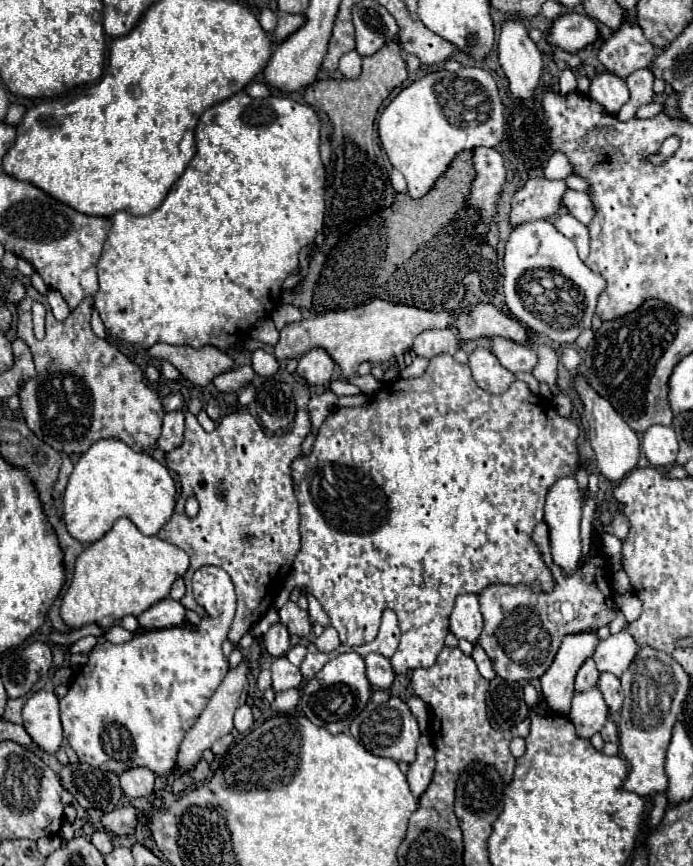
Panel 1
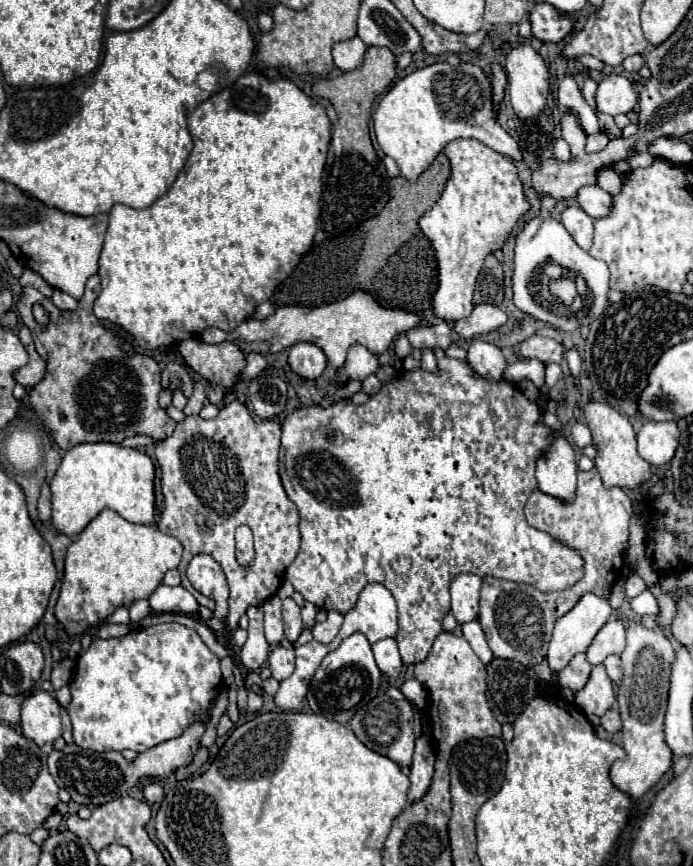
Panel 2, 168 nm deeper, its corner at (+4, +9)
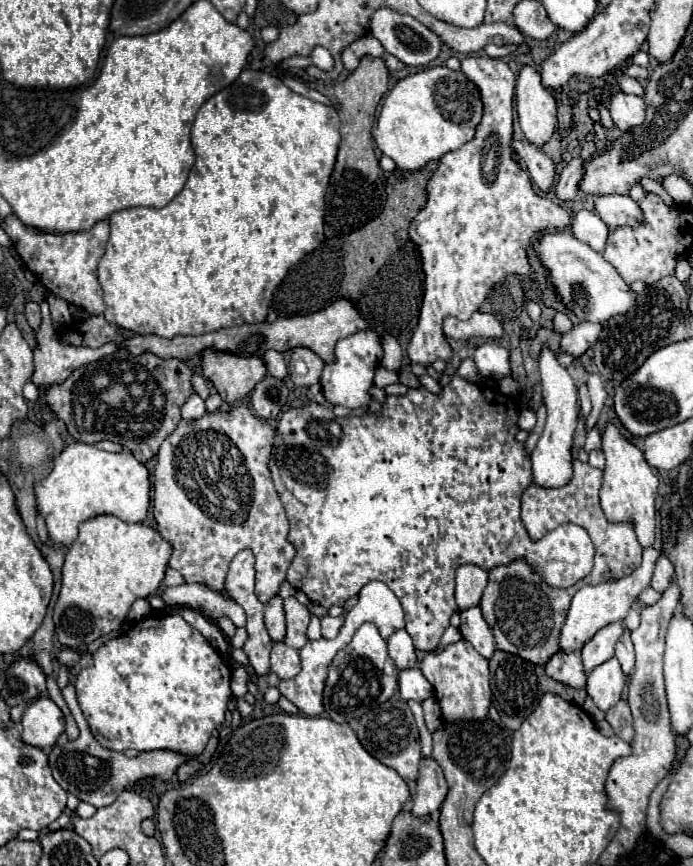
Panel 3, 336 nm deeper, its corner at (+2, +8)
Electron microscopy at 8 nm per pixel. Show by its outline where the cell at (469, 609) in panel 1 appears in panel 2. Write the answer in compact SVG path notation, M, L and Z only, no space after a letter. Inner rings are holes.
M458 574L450 586L452 594L452 614L458 624L470 622L478 616L478 594L482 578L476 574Z

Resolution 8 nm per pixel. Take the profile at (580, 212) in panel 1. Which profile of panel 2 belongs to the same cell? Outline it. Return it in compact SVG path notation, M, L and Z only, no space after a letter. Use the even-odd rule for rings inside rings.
M586 186L576 196L580 208L590 214L592 218L602 218L610 214L612 208L612 194L602 190L600 186Z

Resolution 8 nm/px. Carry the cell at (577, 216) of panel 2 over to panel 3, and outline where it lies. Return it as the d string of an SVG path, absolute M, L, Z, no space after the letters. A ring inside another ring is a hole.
M586 209L578 211L574 215L570 227L572 227L572 233L578 241L590 245L594 251L604 249L604 243L606 243L606 237L608 237L608 227L592 211L586 211Z

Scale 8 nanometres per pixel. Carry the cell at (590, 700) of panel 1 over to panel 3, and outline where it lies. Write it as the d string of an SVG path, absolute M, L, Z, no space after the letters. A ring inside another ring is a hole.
M612 657L588 673L586 691L598 709L608 711L612 705L620 701L624 685L626 685L626 677L616 657Z

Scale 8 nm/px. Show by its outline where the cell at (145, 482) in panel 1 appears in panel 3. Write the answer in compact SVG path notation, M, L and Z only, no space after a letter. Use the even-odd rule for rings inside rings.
M88 443L68 445L54 461L52 473L36 483L38 509L46 517L50 539L70 547L78 537L78 525L96 515L116 515L124 523L142 523L150 509L148 469L130 451L108 453Z

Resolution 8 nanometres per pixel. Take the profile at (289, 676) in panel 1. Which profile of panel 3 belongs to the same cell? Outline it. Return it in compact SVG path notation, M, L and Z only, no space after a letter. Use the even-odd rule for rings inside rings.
M278 641L272 647L272 655L270 655L270 665L272 671L280 677L280 679L292 679L300 673L300 657L298 651L288 647L286 643Z

